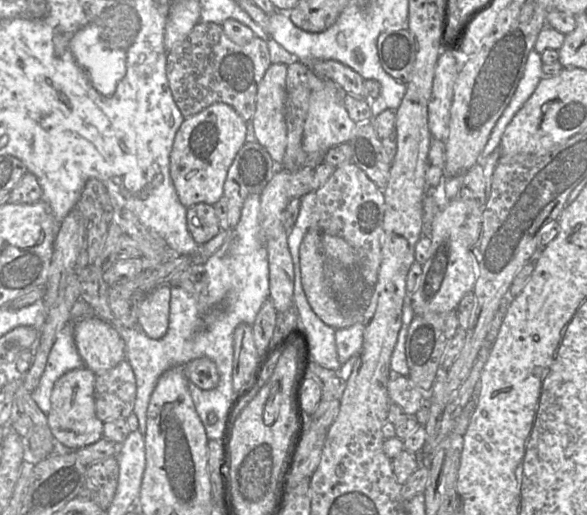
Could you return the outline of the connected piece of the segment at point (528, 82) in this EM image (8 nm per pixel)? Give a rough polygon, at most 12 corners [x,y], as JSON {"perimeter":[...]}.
{"perimeter":[[532,49],[523,75],[497,120],[480,159],[499,152],[502,135],[543,78],[541,53]]}

